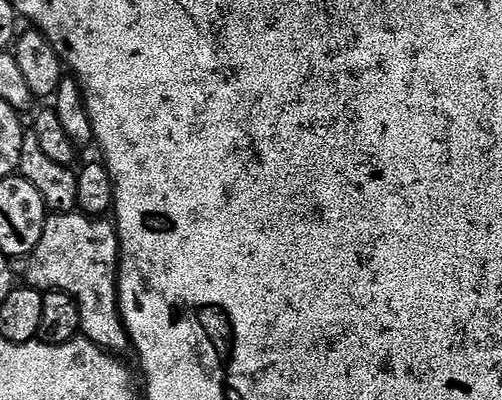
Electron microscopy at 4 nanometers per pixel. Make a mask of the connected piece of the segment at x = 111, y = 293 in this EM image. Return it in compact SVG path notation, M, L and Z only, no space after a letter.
M79 211L52 213L37 246L23 262L25 282L34 289L70 295L78 307L80 333L98 348L120 355L130 342L118 308L119 259L120 238L111 220L86 217Z

